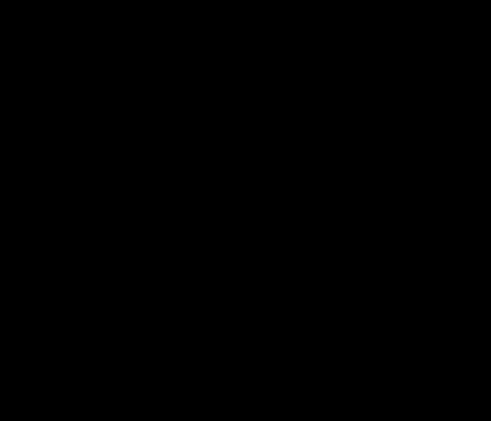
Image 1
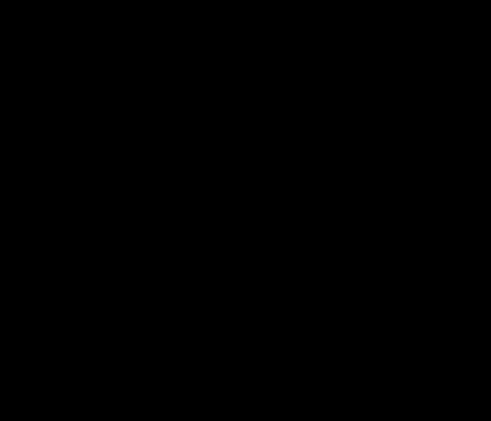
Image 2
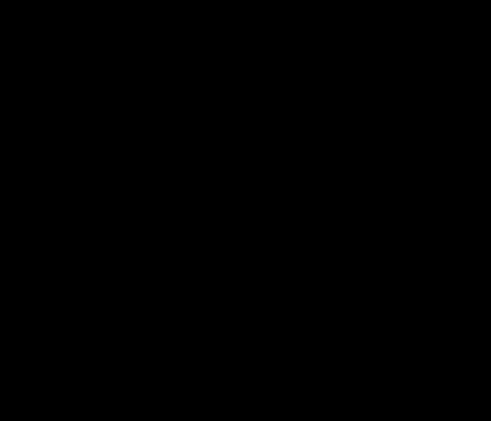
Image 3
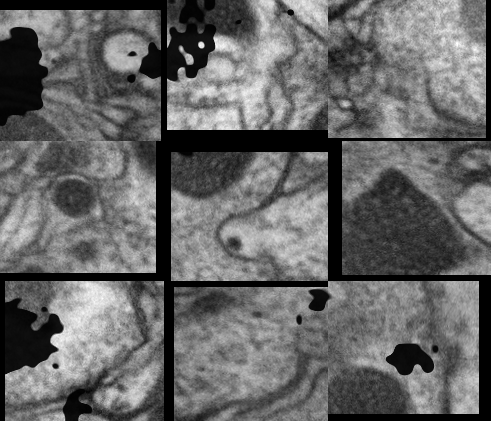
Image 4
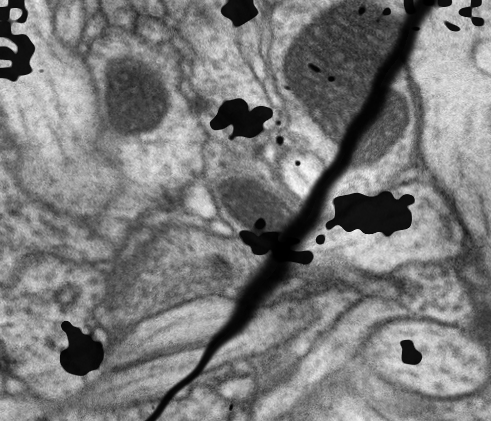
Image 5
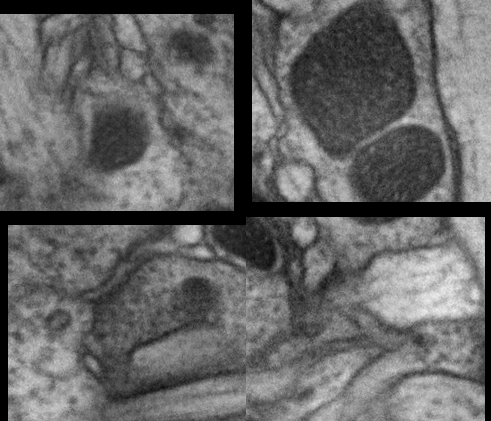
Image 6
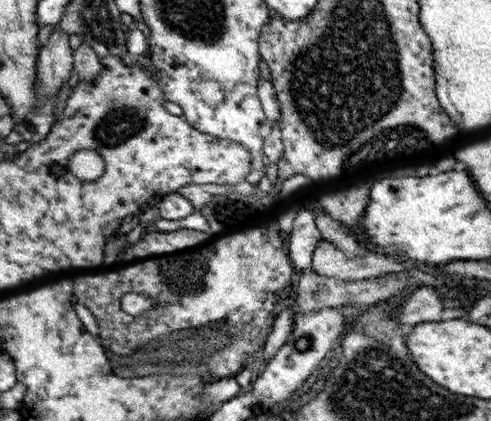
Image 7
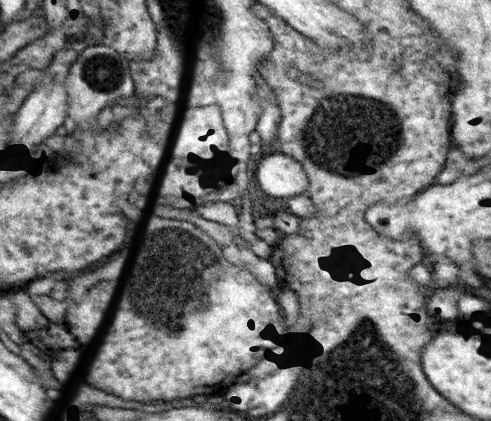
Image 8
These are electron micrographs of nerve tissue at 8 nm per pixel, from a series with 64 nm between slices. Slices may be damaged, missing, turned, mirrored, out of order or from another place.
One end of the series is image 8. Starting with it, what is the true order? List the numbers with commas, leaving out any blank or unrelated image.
8, 4, 7, 6, 5

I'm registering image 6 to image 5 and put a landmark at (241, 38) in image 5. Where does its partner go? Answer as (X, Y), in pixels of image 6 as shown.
(228, 71)

